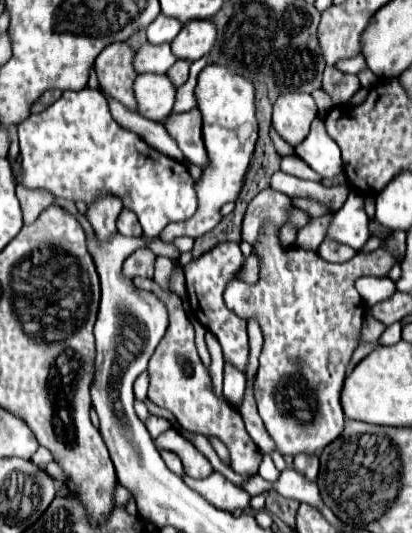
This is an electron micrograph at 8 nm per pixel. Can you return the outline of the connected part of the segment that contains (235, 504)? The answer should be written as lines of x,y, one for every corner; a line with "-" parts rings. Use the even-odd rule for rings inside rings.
218,472
210,474
204,480
194,480
194,478
184,476
184,482
192,490
196,490
198,494
202,494
212,506
218,506
220,510
238,512
238,510
250,508
250,494
244,492
240,486
232,484
230,480
226,480

